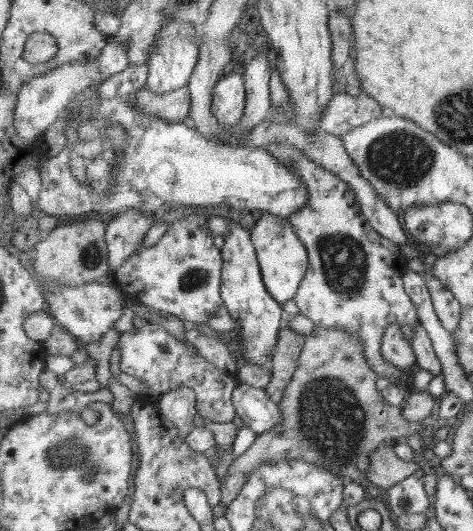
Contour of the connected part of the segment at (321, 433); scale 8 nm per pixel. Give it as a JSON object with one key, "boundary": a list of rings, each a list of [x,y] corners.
{"boundary":[[[318,327],[308,335],[306,348],[299,357],[297,372],[286,387],[284,398],[281,399],[282,403],[279,404],[280,412],[284,414],[280,427],[258,435],[252,448],[233,461],[222,479],[222,503],[225,509],[241,493],[240,489],[246,486],[252,471],[264,464],[276,462],[278,459],[302,459],[338,475],[346,482],[367,484],[366,474],[370,468],[371,455],[377,448],[389,440],[410,440],[425,429],[424,423],[408,422],[399,408],[388,404],[382,392],[378,391],[376,379],[379,375],[367,362],[367,356],[363,354],[364,346],[359,335],[341,327]]]}

